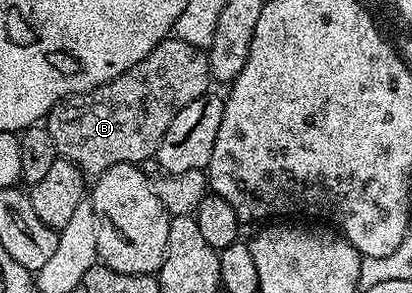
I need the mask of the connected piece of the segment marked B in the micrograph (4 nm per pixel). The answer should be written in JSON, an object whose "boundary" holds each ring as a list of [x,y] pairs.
{"boundary":[[[170,37],[155,45],[155,49],[151,49],[151,53],[139,61],[139,65],[131,65],[127,73],[115,77],[110,83],[104,83],[102,87],[83,95],[69,95],[59,100],[47,116],[51,141],[55,141],[60,158],[69,159],[89,177],[99,176],[109,167],[120,163],[144,164],[144,159],[152,160],[156,156],[163,133],[167,133],[167,125],[175,121],[175,113],[179,113],[183,105],[191,105],[195,97],[206,94],[210,90],[209,83],[208,54],[200,47],[187,45],[187,41]]]}

